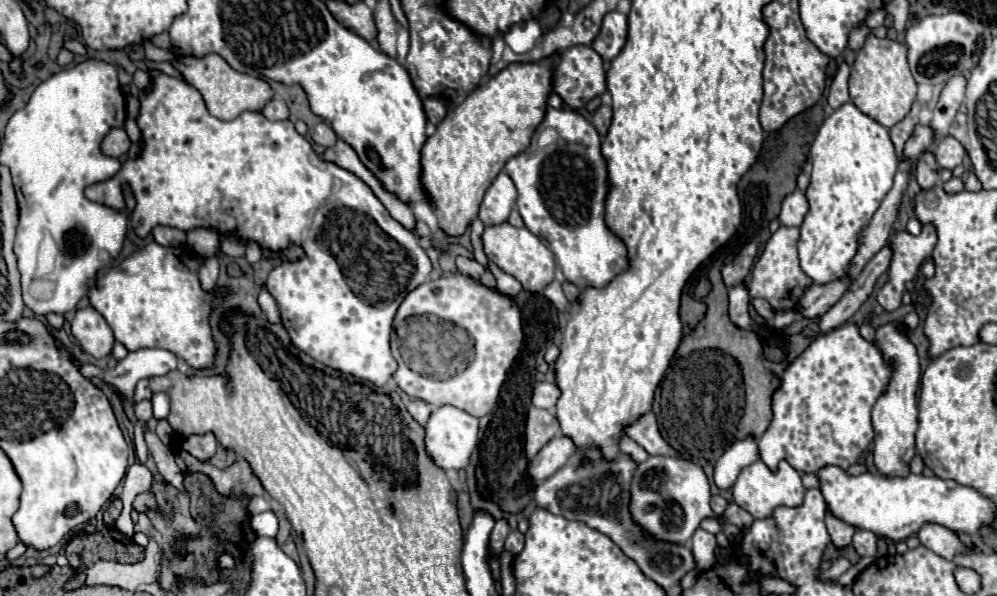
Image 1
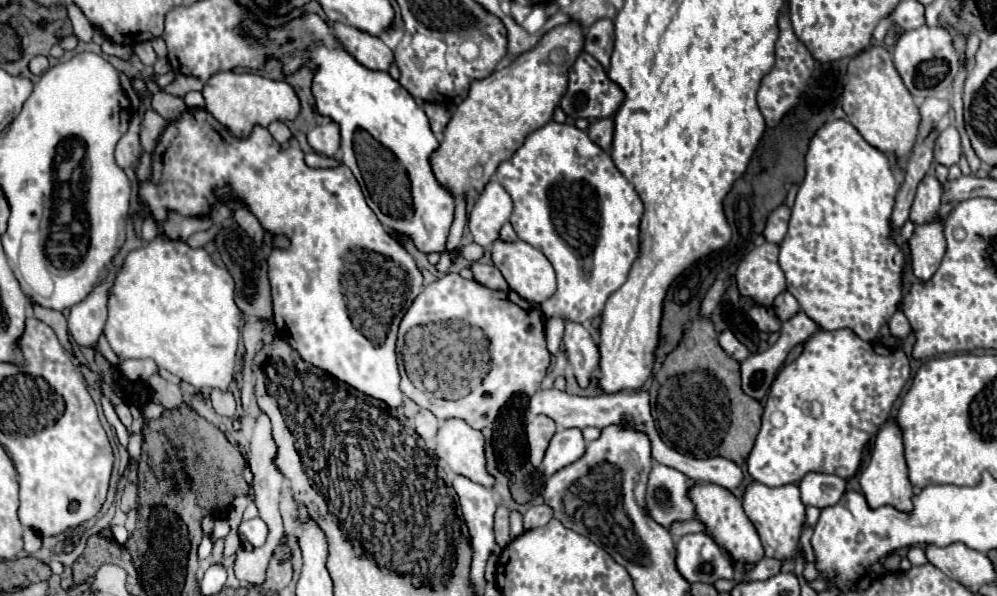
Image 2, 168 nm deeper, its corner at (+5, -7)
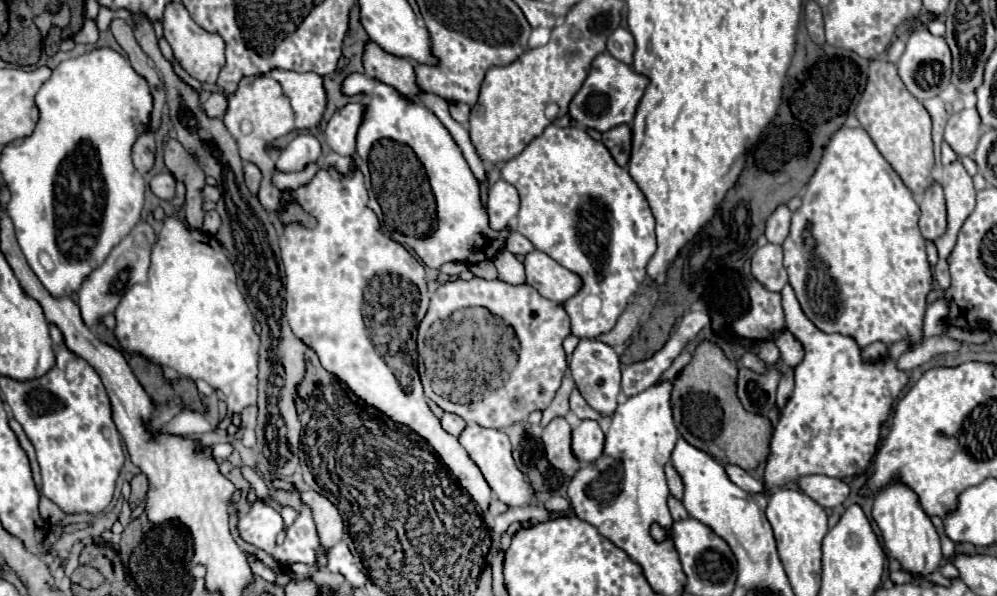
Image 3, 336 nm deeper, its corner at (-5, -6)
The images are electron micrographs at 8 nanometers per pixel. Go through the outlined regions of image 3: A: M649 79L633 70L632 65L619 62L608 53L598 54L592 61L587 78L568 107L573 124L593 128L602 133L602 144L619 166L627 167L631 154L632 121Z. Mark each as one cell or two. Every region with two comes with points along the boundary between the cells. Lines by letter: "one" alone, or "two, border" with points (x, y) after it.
A: two, border (631, 125), (620, 123), (602, 133)

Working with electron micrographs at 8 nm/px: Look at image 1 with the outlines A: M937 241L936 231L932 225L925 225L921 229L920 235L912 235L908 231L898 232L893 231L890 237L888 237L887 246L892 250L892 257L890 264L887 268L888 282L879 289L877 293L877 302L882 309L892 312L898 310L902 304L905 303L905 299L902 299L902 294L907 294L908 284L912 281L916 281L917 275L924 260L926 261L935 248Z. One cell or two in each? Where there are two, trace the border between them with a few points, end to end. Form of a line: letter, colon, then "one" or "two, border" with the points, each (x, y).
A: one

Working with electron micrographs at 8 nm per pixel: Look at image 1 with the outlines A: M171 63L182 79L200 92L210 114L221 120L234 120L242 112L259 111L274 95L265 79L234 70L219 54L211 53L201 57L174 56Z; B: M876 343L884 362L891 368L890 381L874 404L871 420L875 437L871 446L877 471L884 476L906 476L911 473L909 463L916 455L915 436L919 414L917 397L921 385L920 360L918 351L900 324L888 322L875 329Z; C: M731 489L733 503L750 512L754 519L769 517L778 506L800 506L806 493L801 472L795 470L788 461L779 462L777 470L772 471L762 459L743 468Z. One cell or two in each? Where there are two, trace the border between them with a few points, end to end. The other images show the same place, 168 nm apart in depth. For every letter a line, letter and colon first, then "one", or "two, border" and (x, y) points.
A: one
B: one
C: one

